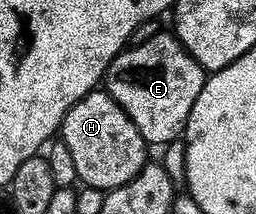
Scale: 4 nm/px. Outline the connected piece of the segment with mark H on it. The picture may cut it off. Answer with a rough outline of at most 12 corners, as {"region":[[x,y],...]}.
{"region":[[104,89],[67,112],[59,139],[103,192],[147,162],[145,139]]}

